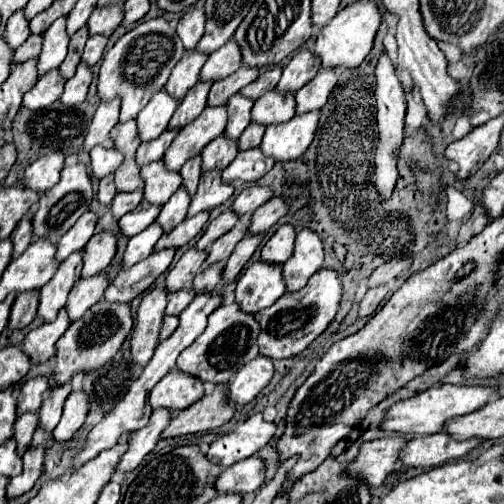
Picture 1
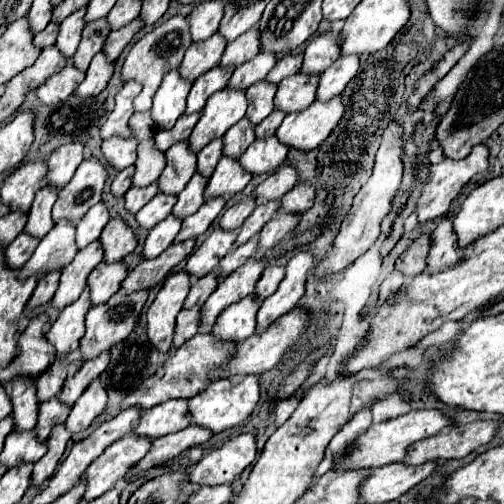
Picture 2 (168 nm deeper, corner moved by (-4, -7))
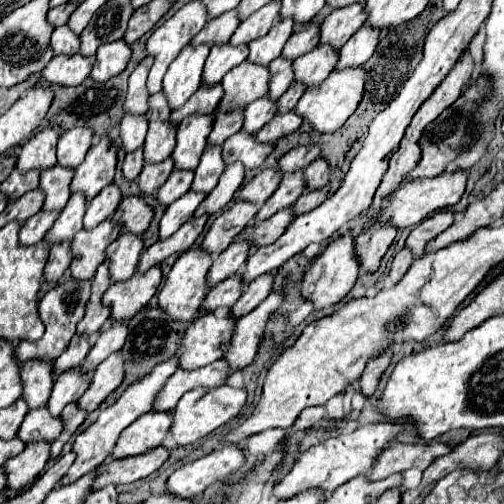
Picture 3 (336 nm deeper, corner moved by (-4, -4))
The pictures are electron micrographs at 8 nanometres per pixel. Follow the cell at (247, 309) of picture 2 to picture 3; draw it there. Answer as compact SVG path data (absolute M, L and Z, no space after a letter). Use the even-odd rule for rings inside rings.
M206 313L196 317L188 325L180 349L176 351L178 367L192 371L220 359L226 345L230 343L234 323L236 321L234 317L230 317L230 313Z

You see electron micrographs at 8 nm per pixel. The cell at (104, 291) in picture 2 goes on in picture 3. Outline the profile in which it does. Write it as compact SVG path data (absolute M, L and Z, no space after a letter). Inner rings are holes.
M128 231L120 233L120 237L106 251L106 257L110 259L112 283L126 281L134 275L142 249L144 249L144 241L140 235L134 235Z

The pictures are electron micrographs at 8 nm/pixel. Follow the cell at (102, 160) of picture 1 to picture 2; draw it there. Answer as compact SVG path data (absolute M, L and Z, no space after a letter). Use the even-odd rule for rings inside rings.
M108 138L102 142L102 154L108 166L114 170L124 170L136 162L136 140L134 138Z

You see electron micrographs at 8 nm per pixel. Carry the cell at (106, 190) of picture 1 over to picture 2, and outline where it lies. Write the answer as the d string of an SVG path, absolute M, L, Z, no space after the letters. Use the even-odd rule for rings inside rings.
M134 166L130 168L124 168L122 172L116 174L116 178L112 180L112 194L116 198L122 198L126 194L126 190L130 188L130 178L132 178L132 172L134 172Z

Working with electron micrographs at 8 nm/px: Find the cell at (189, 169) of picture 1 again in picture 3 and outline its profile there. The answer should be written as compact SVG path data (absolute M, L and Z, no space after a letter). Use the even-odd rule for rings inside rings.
M216 109L214 113L216 113L216 119L214 119L214 129L208 137L208 145L222 145L230 135L242 129L244 109L238 109L232 113L220 113L220 109Z

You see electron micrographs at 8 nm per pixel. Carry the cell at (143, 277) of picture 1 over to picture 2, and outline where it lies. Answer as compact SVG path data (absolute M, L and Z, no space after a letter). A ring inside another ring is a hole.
M186 240L184 244L172 244L158 258L154 258L154 260L142 260L122 280L120 290L124 294L132 294L132 292L140 292L140 290L146 290L146 288L152 288L152 286L160 284L174 270L176 264L180 264L186 256L190 256L190 252L194 248L194 242L196 240Z

